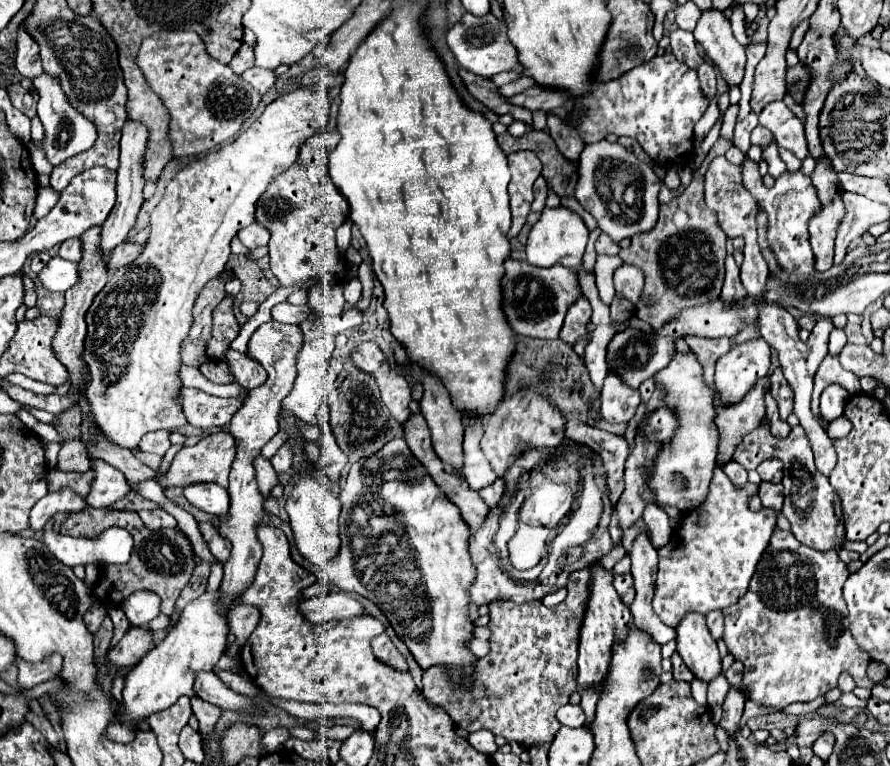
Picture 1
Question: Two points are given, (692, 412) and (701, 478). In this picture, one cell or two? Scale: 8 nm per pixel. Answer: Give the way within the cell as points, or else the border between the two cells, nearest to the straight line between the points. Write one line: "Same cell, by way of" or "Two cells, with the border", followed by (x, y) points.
Same cell, by way of (702, 445)

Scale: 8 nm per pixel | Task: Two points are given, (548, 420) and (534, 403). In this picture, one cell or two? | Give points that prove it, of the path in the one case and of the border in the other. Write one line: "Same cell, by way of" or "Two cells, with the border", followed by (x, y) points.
Same cell, by way of (544, 413)

